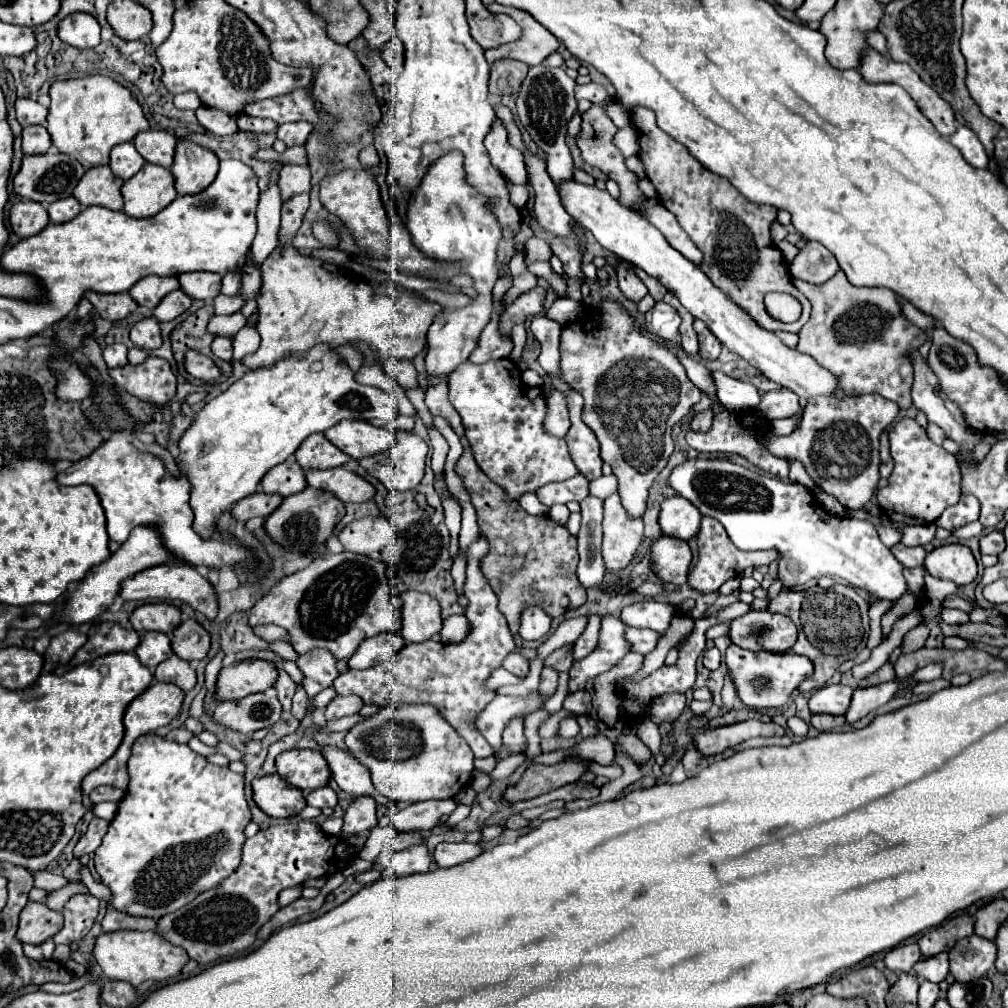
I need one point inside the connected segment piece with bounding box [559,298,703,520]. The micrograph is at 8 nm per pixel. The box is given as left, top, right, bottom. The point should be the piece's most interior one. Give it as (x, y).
(635, 391)

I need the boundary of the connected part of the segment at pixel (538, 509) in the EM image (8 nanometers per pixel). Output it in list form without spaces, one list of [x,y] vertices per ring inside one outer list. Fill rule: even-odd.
[[[525,494],[525,496],[519,500],[519,504],[523,506],[525,512],[529,512],[529,514],[533,514],[533,516],[547,516],[547,514],[549,514],[549,508],[547,508],[545,504],[541,504],[535,494]]]

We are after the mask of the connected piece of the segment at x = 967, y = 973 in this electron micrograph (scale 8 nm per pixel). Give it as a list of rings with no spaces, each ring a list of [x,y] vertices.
[[[977,934],[963,938],[949,950],[951,974],[957,982],[977,980],[987,974],[995,962],[995,956],[997,948],[991,940],[983,940]]]

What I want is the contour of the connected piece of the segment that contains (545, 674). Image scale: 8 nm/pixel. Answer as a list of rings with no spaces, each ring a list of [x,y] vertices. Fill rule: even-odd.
[[[543,668],[541,672],[541,684],[539,684],[539,692],[543,698],[551,698],[557,690],[557,672],[551,668]]]

